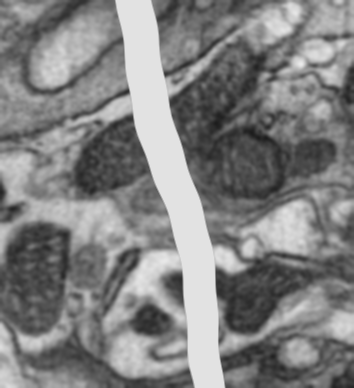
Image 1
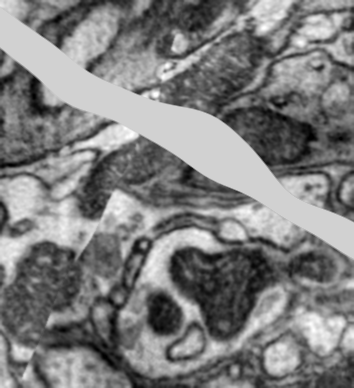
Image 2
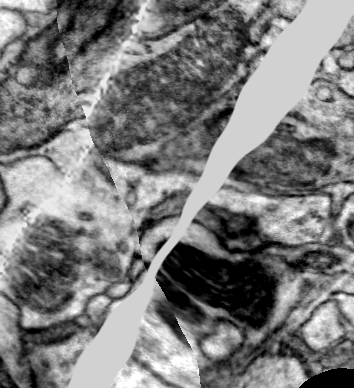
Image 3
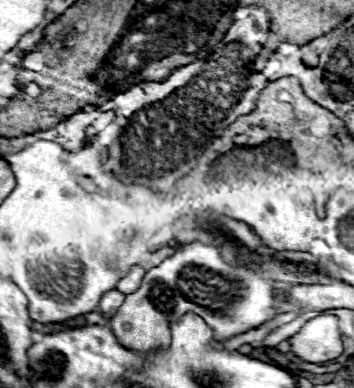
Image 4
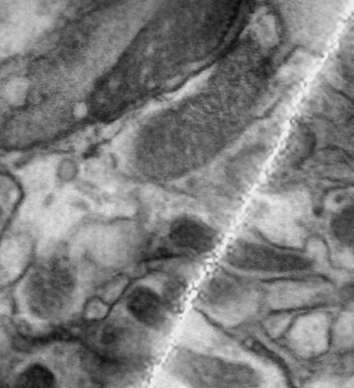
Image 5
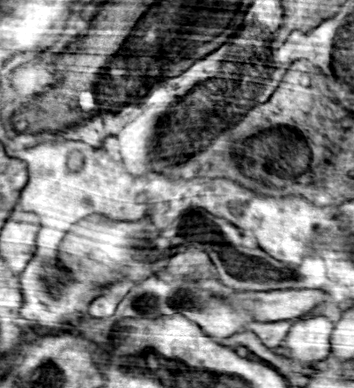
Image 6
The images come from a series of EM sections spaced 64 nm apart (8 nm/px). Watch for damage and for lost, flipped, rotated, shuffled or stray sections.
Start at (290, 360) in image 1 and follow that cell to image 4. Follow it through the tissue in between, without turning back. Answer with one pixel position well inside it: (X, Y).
(320, 341)

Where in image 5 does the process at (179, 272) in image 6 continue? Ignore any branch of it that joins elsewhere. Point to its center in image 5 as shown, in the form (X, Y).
(167, 264)

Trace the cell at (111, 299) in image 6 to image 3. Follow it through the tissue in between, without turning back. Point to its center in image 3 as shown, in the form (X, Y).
(97, 308)

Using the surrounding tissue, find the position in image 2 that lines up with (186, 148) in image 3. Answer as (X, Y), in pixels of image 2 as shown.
(185, 181)

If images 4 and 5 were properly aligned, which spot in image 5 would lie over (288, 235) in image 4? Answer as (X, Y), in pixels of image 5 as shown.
(284, 231)

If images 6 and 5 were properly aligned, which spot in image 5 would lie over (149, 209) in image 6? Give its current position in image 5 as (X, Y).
(143, 208)

